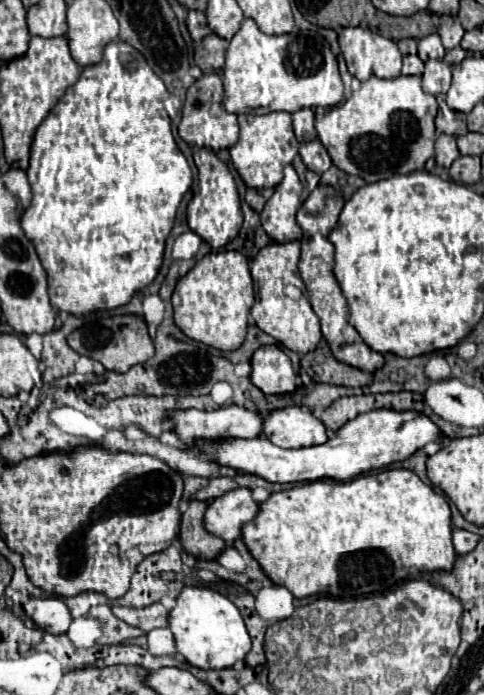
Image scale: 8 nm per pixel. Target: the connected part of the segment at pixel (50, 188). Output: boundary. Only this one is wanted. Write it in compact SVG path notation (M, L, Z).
M118 40L118 42L110 42L106 46L104 58L100 64L92 64L82 70L80 80L66 90L60 104L54 110L50 110L50 114L38 126L34 140L32 140L32 148L30 148L30 168L26 172L30 188L32 188L32 202L26 208L26 212L22 214L22 228L24 228L26 236L34 242L40 262L42 262L44 270L48 272L48 292L50 292L50 302L54 308L66 310L74 316L86 316L96 310L110 310L110 308L128 304L136 290L148 286L156 278L160 264L162 264L166 238L168 238L172 224L174 224L176 210L180 206L184 192L192 186L192 170L190 170L184 154L178 150L172 130L170 130L169 114L176 114L179 109L179 105L173 102L172 95L168 94L162 78L156 76L156 72L144 60L144 56L140 56L140 52L136 48L132 48L130 44Z

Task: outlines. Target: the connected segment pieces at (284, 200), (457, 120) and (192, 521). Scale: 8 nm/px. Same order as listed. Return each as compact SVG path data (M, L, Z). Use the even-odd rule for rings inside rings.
M288 164L284 168L282 182L274 188L272 198L260 212L262 228L274 242L292 242L302 238L302 230L296 224L296 212L302 206L300 192L302 184L298 180L298 174L292 164Z
M438 94L438 116L436 116L436 134L450 134L450 136L464 136L466 128L466 114L448 108L446 96Z
M192 500L188 504L188 508L184 510L182 514L182 520L180 520L180 542L184 546L184 550L190 554L194 552L192 556L194 558L206 558L206 560L214 560L222 548L226 548L226 542L208 534L204 530L204 524L202 524L202 514L206 510L206 502L198 502L198 500Z

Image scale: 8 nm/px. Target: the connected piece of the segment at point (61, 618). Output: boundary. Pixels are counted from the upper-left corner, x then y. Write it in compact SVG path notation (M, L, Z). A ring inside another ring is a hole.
M32 598L26 612L32 616L38 628L46 630L52 636L66 634L68 626L72 624L70 610L60 598Z

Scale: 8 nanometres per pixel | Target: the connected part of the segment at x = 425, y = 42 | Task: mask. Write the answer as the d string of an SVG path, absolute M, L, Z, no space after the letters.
M430 34L430 36L424 36L422 40L418 40L418 56L426 62L430 58L444 58L444 46L440 42L440 36L438 34Z

